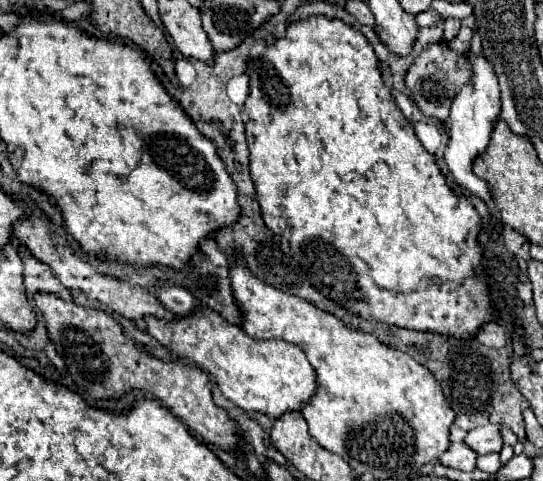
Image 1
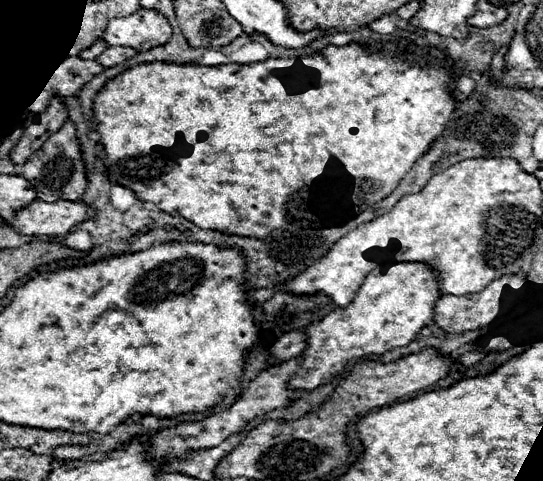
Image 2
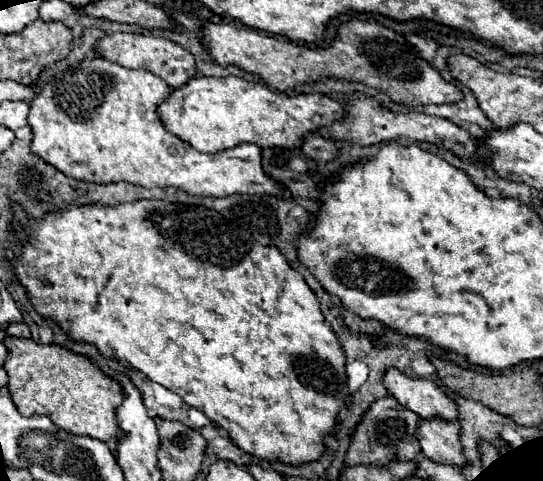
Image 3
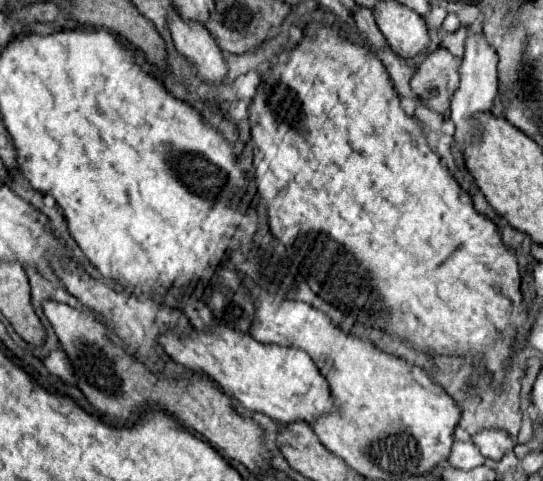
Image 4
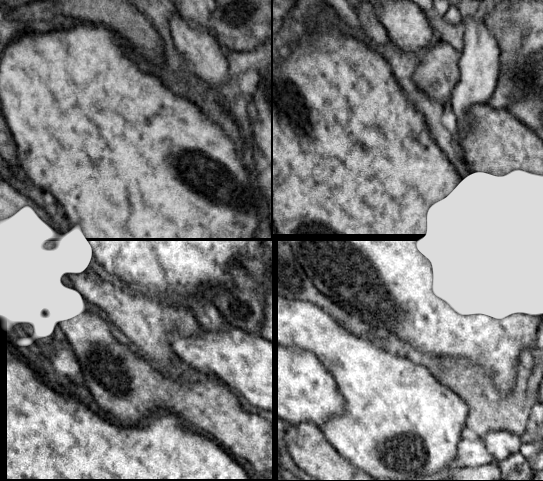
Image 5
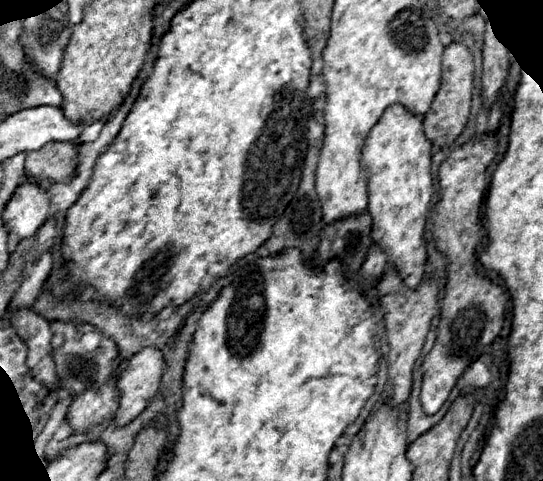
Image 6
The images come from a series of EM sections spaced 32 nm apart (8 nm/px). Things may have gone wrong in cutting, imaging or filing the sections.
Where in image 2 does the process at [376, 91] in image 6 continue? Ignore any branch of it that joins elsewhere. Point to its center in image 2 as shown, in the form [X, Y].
[481, 219]

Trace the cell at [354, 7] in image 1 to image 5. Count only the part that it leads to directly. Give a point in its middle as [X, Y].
[369, 21]

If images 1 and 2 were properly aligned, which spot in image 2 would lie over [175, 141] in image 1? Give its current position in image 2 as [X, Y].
[139, 280]

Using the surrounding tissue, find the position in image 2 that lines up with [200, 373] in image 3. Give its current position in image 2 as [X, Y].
[241, 93]

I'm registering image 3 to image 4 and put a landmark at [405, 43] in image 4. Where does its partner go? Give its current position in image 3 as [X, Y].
[223, 474]

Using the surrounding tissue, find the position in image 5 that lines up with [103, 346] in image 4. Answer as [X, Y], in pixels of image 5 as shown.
[109, 343]

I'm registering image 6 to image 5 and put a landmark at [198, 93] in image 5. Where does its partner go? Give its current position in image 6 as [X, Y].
[174, 369]

